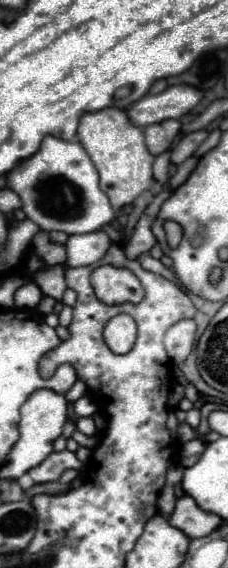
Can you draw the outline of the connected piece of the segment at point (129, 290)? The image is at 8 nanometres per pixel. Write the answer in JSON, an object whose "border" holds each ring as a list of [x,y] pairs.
{"border":[[[103,265],[91,274],[91,284],[96,297],[107,305],[120,305],[125,302],[137,304],[143,298],[143,288],[127,268],[113,268]]]}

